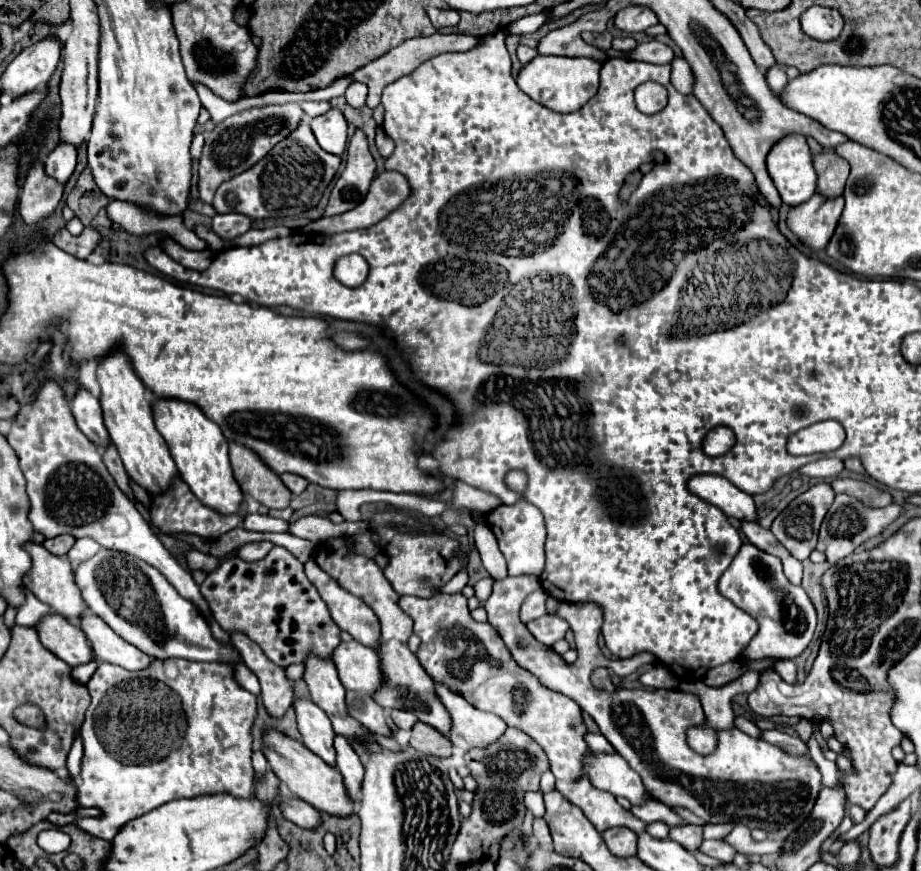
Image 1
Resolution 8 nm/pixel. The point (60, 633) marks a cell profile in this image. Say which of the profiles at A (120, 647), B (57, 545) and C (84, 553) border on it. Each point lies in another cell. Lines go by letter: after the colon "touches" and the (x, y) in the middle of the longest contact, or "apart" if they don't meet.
A: touches (87, 640)
B: apart
C: apart

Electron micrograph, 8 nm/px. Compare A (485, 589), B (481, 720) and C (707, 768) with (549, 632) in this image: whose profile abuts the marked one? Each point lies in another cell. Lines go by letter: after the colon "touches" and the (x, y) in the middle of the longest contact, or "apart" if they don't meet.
A: apart
B: apart
C: touches (536, 638)

